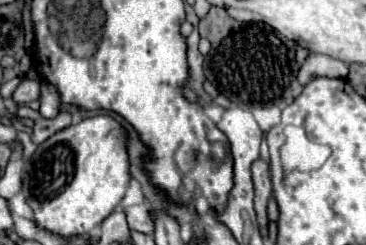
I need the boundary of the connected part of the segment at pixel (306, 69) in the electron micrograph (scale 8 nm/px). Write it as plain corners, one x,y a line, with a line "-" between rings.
310,53
306,57
306,61
302,63
300,71
298,71
298,81
300,85
310,83
314,77
346,77
348,75
348,65
340,59
334,59
330,55
322,55
322,53

